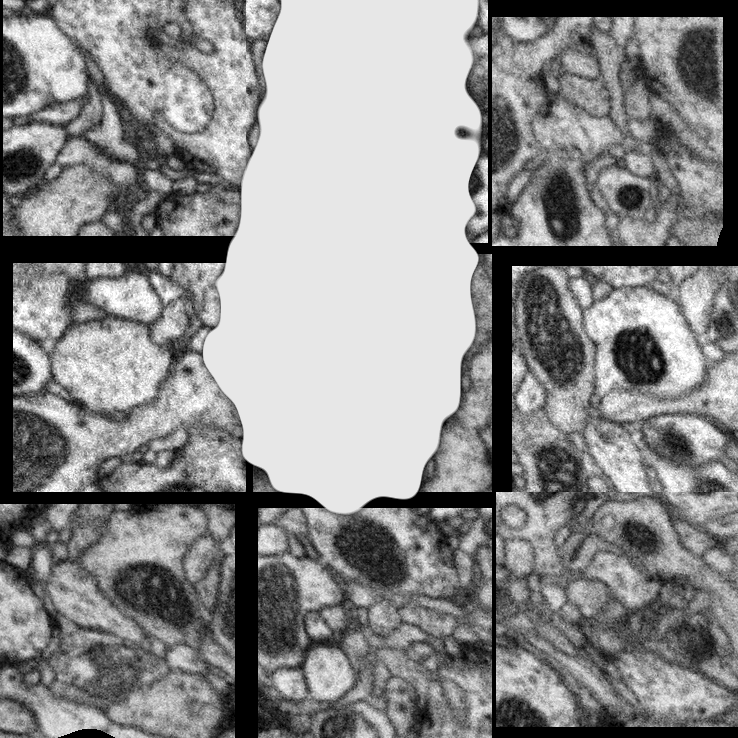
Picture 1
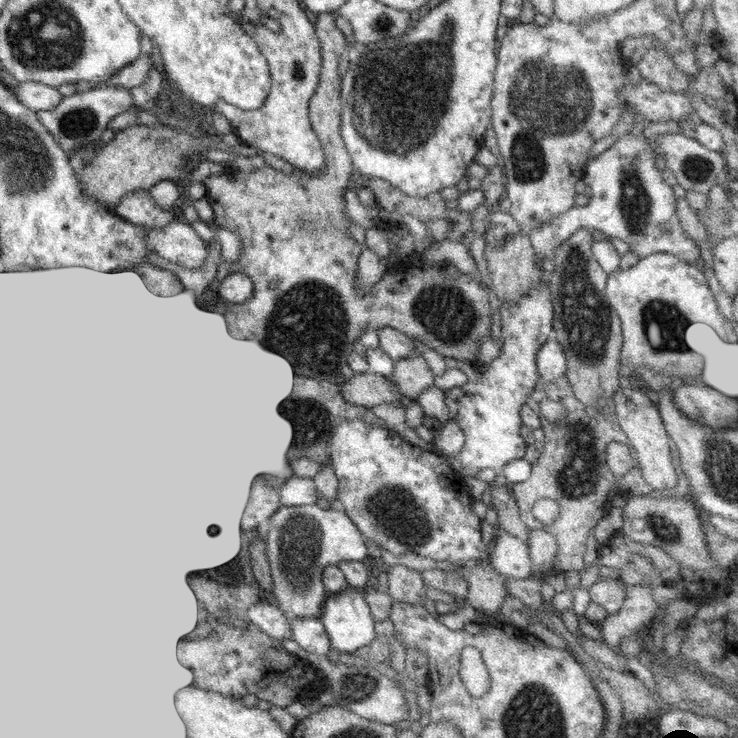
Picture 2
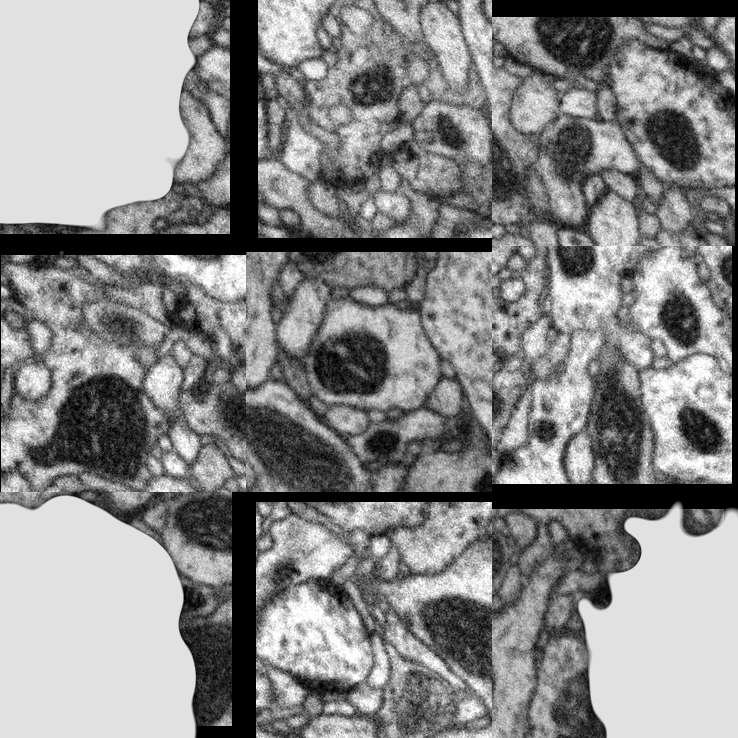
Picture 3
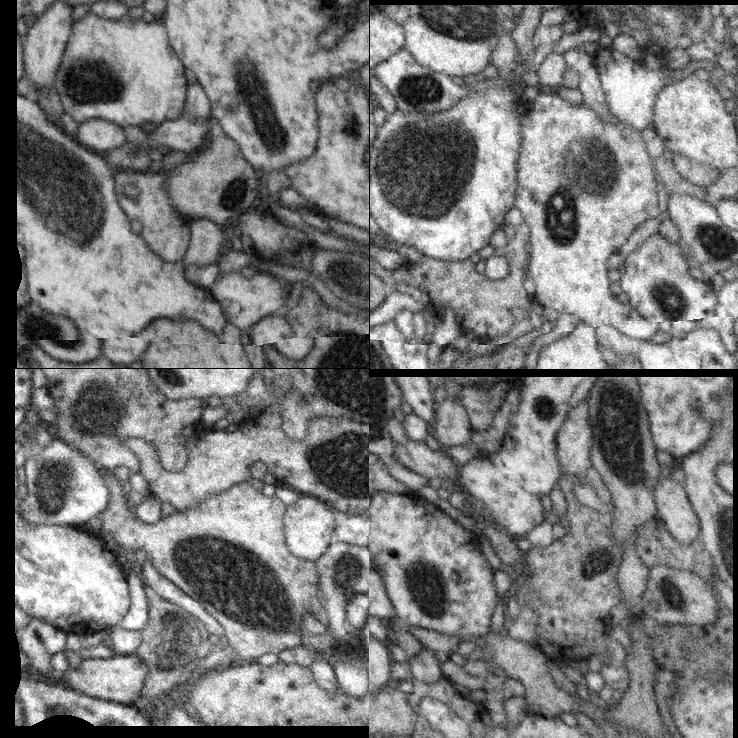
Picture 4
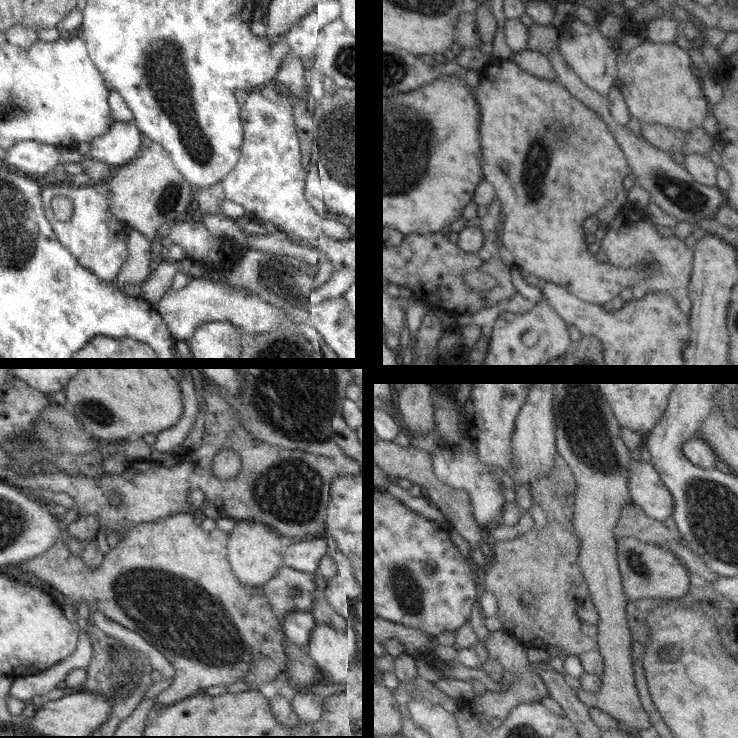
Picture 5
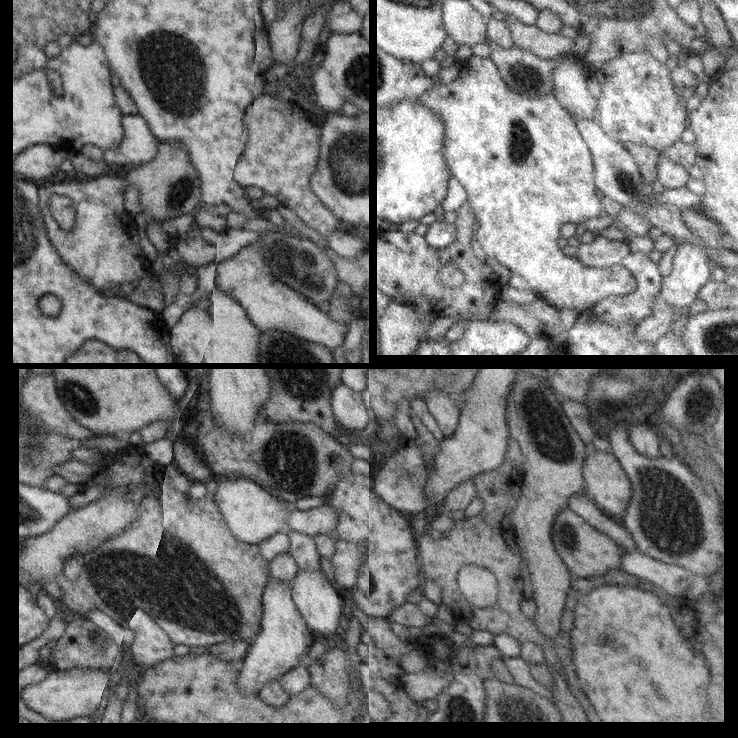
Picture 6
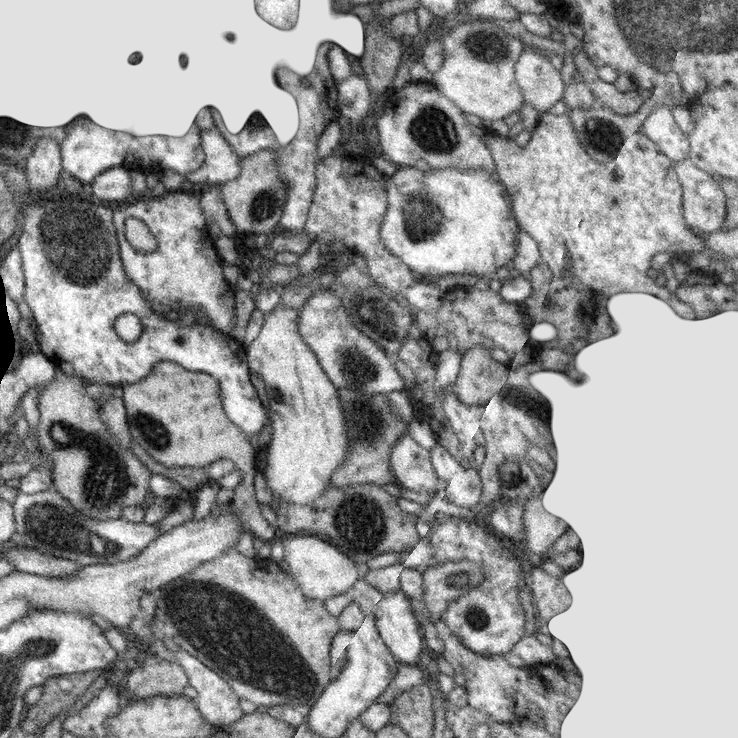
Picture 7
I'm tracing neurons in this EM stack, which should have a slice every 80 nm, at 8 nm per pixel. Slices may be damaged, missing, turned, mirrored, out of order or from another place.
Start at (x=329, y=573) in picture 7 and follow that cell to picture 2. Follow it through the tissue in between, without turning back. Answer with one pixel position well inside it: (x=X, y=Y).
(x=258, y=502)

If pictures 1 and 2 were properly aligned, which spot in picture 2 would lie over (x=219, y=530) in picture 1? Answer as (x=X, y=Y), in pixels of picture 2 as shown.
(x=267, y=485)

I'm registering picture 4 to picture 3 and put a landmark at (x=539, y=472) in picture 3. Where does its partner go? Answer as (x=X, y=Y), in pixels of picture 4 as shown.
(x=538, y=450)

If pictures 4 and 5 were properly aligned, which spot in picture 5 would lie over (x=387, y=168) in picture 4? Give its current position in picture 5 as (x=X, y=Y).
(x=328, y=140)

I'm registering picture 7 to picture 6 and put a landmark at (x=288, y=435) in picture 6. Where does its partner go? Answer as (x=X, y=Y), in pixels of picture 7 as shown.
(x=354, y=494)

